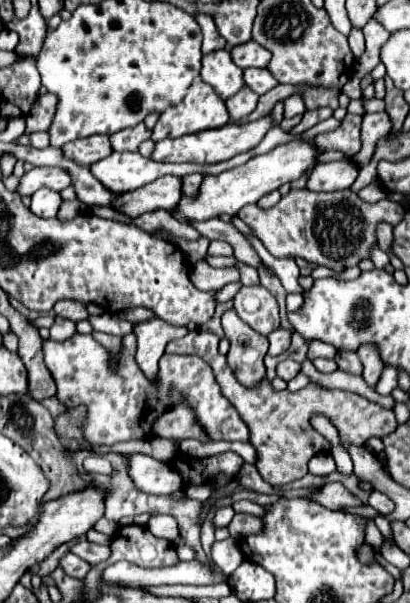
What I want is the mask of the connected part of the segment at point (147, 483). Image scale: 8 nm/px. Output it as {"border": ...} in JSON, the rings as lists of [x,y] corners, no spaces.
{"border":[[[125,453],[123,459],[127,461],[127,471],[131,473],[133,483],[141,491],[153,495],[169,495],[181,489],[179,473],[175,473],[167,463],[161,463],[143,453]]]}

